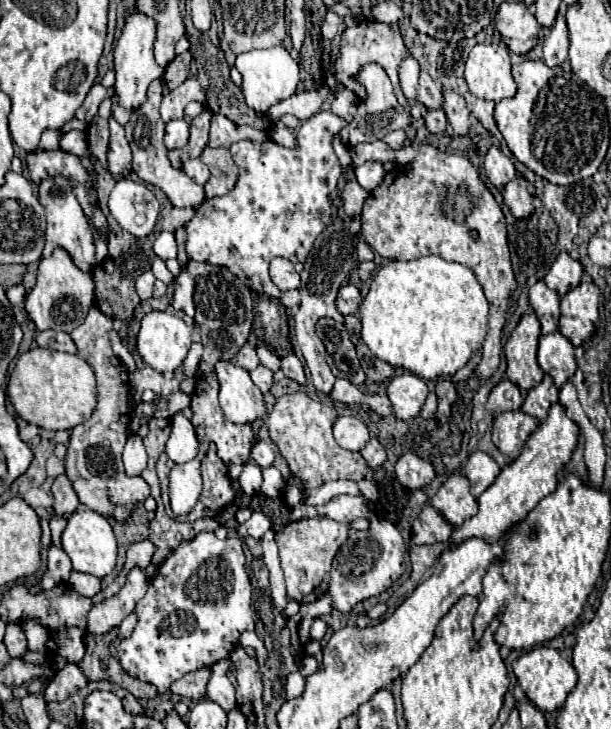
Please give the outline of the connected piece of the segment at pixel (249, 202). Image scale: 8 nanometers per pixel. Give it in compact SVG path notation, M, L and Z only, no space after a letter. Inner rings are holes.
M319 111L313 117L302 122L297 133L297 147L285 149L273 141L267 141L263 145L257 145L253 141L239 141L231 145L233 161L239 167L239 179L235 187L215 199L205 199L197 211L195 217L187 223L187 255L193 261L205 261L211 265L227 267L233 275L239 277L243 285L247 285L253 291L261 291L269 297L281 297L281 291L277 285L273 285L269 277L269 261L275 257L285 257L291 263L303 263L313 249L313 243L319 233L329 227L331 221L331 203L329 193L333 187L337 187L337 179L341 175L339 159L333 151L331 139L337 131L341 131L345 121L331 111Z

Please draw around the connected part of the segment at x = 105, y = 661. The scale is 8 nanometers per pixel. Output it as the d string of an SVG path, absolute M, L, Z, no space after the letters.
M87 633L85 637L85 643L87 643L87 653L85 657L77 663L77 667L85 673L87 681L101 681L101 679L107 679L107 681L113 681L117 685L121 685L123 689L127 689L129 693L133 693L137 699L145 697L145 699L151 699L151 697L157 697L157 689L149 683L143 683L143 681L135 681L133 677L129 677L117 659L111 657L109 653L109 645L111 641L109 639L101 639L103 635L91 635Z

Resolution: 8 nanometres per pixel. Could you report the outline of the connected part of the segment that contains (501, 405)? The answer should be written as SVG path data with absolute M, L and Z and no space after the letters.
M503 379L491 389L487 409L491 413L499 415L505 411L517 411L521 407L521 403L523 403L523 397L521 397L519 387L515 383L511 383L509 379Z

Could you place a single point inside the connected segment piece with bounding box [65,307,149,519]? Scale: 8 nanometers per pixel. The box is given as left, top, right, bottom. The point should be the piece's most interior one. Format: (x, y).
(93, 462)

